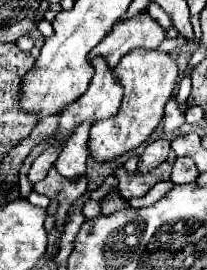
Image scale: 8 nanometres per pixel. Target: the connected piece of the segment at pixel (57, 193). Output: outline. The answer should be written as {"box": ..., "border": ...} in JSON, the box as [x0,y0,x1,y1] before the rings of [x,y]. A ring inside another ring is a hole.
{"box":[34,168,88,226],"border":[[[50,168],[48,176],[46,176],[42,182],[34,184],[34,190],[36,190],[38,194],[46,194],[48,198],[60,202],[60,208],[58,208],[58,212],[56,212],[56,224],[62,226],[62,222],[64,222],[64,218],[66,218],[70,206],[72,206],[78,198],[84,196],[86,186],[88,186],[86,176],[84,176],[82,180],[66,180],[64,176],[58,176],[58,170],[56,170],[56,168]]]}

